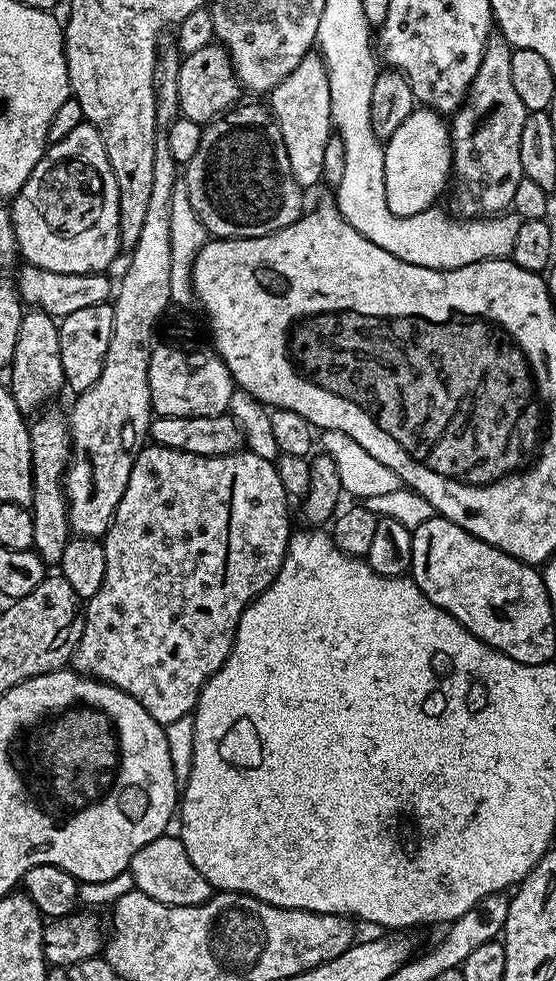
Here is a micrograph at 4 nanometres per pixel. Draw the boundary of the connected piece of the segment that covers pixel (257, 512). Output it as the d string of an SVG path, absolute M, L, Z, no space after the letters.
M153 442L141 447L137 451L136 461L130 470L130 482L118 502L112 524L102 537L106 550L106 578L102 578L98 594L87 601L82 638L75 654L72 655L71 667L85 676L113 684L130 694L130 698L137 700L159 724L166 726L189 715L196 707L204 683L226 662L244 609L256 597L261 596L270 586L272 579L280 573L284 556L288 553L288 503L290 497L278 478L276 464L253 452L241 450L232 452L229 456L199 456Z

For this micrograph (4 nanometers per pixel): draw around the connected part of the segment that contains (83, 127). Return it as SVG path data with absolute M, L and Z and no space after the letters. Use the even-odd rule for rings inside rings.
M87 122L74 126L74 130L70 130L70 134L66 134L66 138L49 143L47 152L50 154L66 154L66 156L84 156L86 160L84 162L90 162L92 166L96 166L100 172L109 172L110 174L102 174L106 178L106 182L100 186L98 178L94 176L100 176L100 174L86 174L88 176L88 184L94 184L90 186L90 192L82 192L82 202L106 202L106 210L102 212L102 216L98 218L98 222L92 226L92 228L100 228L100 230L86 230L86 234L74 238L74 244L68 246L66 250L60 250L60 252L42 252L42 250L19 250L19 255L23 257L27 263L38 266L42 270L54 270L58 274L86 274L87 272L103 272L109 271L108 267L116 260L116 252L118 253L118 182L114 182L114 170L110 170L110 162L106 158L106 146L102 142L102 138L98 134L98 130L93 124ZM102 190L104 194L100 194ZM76 244L80 244L82 248L76 248Z

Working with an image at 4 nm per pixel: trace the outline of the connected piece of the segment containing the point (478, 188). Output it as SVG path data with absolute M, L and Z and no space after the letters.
M493 30L488 36L486 42L486 50L482 54L482 62L478 62L478 74L474 74L474 82L470 82L468 87L468 94L466 103L451 117L450 131L452 133L452 175L451 179L454 181L452 192L452 204L456 207L455 215L460 218L492 218L505 208L511 209L512 199L518 190L518 182L525 180L524 171L522 170L522 157L521 157L521 143L522 143L522 126L526 123L529 110L526 106L522 106L522 98L514 90L514 77L510 74L510 58L512 57L512 45L506 42L506 38L498 30Z

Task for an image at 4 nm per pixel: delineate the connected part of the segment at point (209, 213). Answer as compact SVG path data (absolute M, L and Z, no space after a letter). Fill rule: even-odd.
M243 104L203 125L202 142L182 172L182 186L190 194L194 214L208 233L225 240L269 236L306 212L306 192L290 170L276 117L265 105Z

